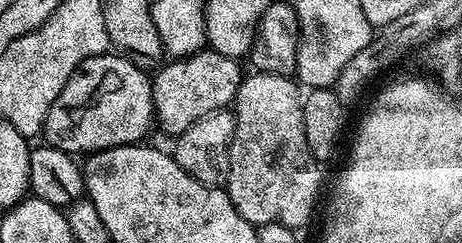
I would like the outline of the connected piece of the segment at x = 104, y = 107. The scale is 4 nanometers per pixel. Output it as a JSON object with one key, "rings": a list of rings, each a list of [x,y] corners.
{"rings":[[[106,54],[92,56],[83,61],[80,69],[63,86],[59,98],[51,106],[45,119],[43,140],[50,148],[58,148],[70,154],[102,152],[105,148],[118,148],[124,144],[144,141],[145,131],[154,123],[153,86],[146,69],[135,66],[125,56]]]}

